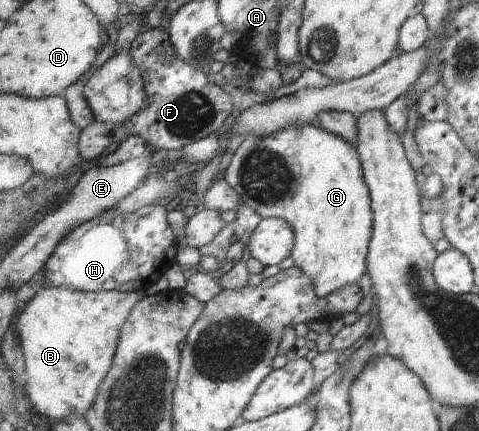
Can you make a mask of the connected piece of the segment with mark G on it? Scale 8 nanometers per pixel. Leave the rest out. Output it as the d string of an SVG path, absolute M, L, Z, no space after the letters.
M314 123L289 125L280 128L266 138L250 134L243 139L236 152L231 155L229 166L222 173L223 178L242 196L245 205L252 208L258 215L264 217L278 217L285 219L293 227L296 234L295 249L293 251L294 265L303 269L315 283L317 294L328 297L346 284L357 284L362 275L367 272L367 257L375 229L375 213L372 209L371 189L368 187L359 151L347 139L328 131L326 128L316 127Z

